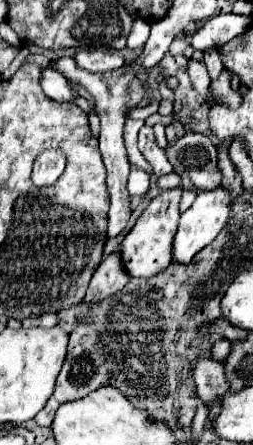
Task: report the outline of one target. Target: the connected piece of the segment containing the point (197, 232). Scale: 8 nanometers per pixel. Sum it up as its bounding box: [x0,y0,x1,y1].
[173,185,233,263]

